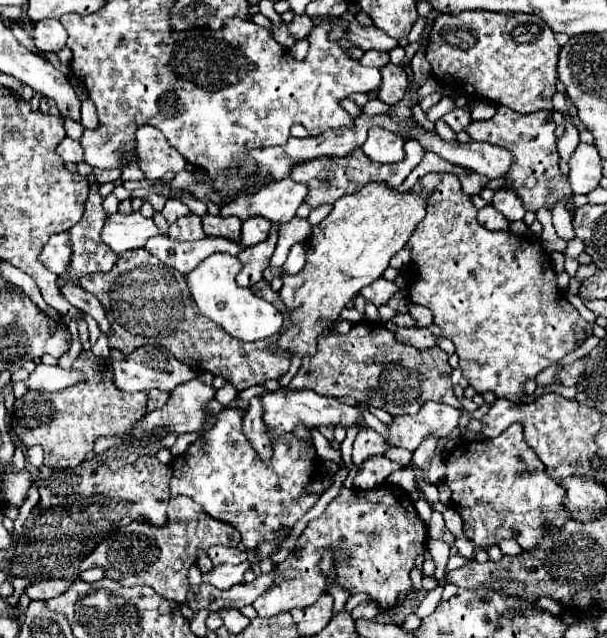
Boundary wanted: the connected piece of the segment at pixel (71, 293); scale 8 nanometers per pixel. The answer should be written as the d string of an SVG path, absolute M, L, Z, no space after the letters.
M58 279L58 287L60 287L60 293L62 293L76 309L92 315L92 317L98 321L100 329L102 329L104 333L110 333L110 325L108 325L108 321L106 321L106 313L104 313L102 305L98 303L98 299L96 299L92 293L80 289L78 285L62 283L60 279Z

